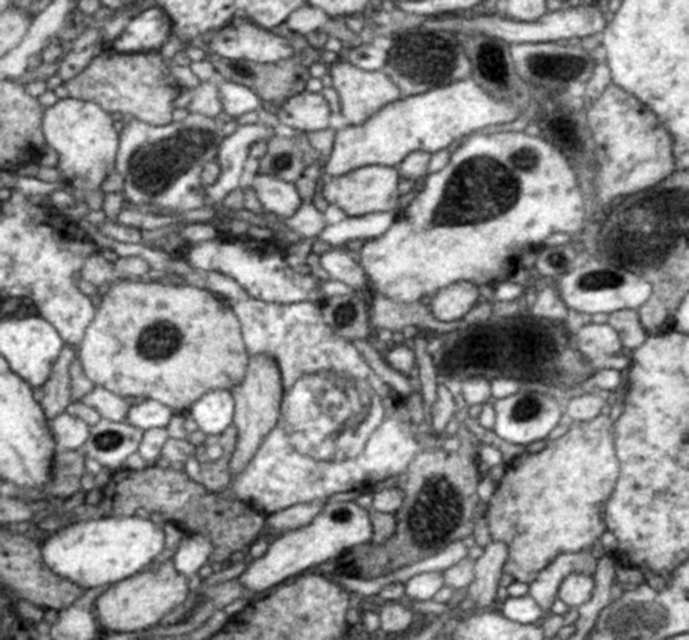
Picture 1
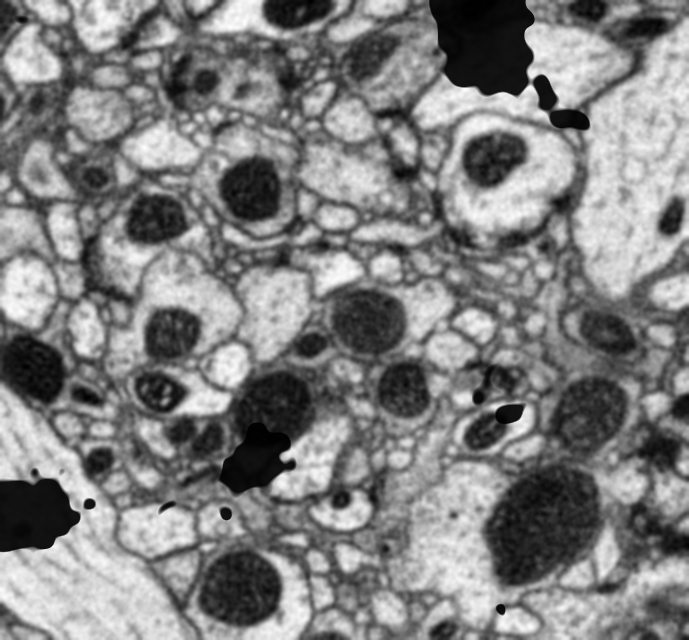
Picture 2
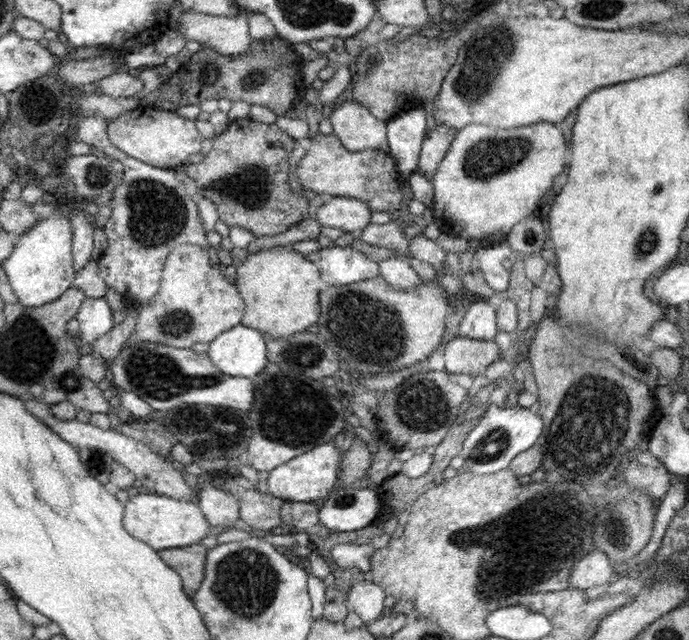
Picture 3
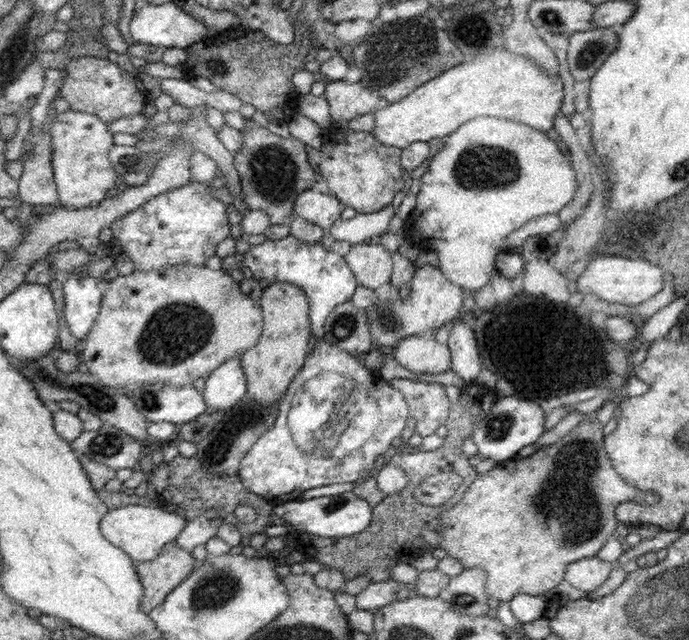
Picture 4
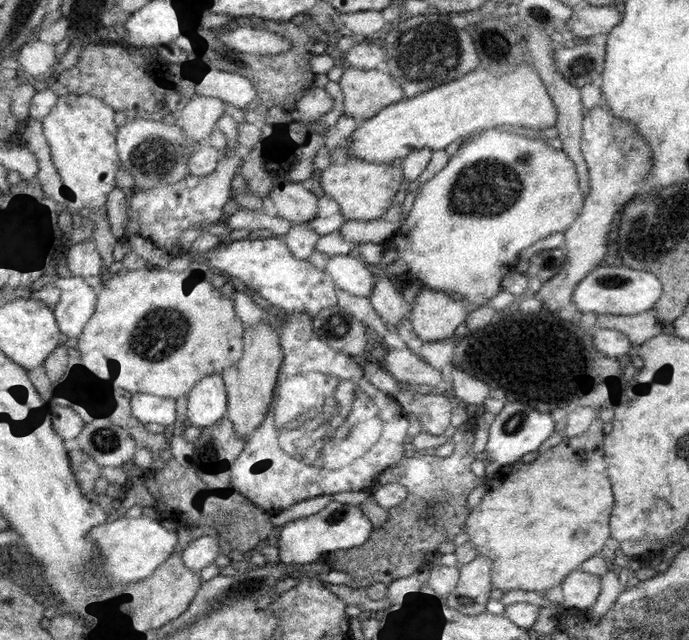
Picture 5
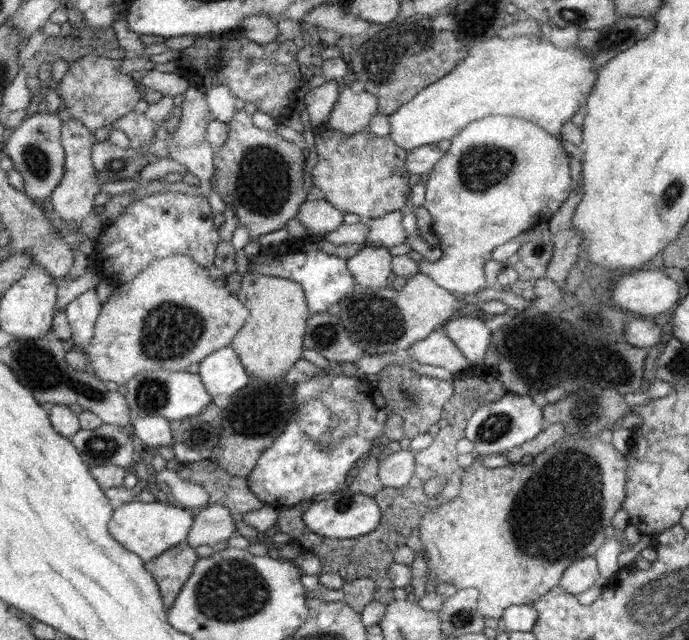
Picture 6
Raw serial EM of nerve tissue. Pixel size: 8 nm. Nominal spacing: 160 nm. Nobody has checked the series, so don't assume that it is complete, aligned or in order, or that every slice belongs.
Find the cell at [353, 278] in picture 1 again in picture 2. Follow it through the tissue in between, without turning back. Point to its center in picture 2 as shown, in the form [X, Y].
[388, 267]

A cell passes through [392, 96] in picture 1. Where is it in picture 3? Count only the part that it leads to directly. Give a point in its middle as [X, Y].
[353, 124]

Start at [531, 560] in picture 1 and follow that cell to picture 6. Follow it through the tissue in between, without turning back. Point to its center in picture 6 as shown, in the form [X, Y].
[513, 531]

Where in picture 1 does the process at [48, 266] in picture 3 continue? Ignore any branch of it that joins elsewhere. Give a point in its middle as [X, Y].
[31, 344]

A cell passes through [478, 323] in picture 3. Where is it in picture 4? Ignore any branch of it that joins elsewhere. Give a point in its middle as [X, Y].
[463, 359]

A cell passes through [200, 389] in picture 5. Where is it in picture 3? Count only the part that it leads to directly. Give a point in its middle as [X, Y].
[242, 353]

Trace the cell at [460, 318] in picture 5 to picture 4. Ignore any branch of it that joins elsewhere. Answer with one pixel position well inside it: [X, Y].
[431, 300]

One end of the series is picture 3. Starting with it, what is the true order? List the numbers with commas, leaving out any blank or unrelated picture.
3, 2, 6, 4, 5, 1

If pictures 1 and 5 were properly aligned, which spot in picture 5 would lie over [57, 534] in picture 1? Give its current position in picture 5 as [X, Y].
[59, 540]

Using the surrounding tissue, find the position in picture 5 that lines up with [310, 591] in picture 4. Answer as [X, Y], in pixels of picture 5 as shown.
[320, 602]

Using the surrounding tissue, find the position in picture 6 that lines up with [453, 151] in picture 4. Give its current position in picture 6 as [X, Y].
[457, 158]

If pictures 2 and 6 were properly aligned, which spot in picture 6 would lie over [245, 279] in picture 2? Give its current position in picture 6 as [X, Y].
[247, 277]

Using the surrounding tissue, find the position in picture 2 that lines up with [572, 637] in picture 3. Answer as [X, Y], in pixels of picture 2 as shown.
[564, 639]

